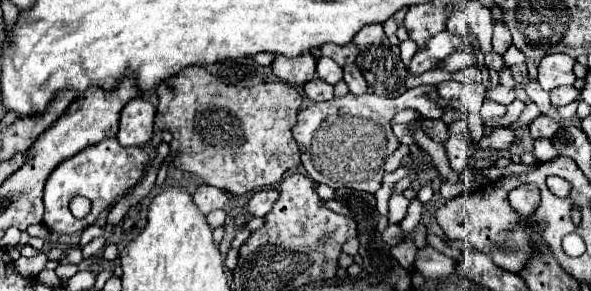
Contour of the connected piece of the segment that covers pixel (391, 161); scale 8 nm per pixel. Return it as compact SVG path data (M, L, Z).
M398 148L392 156L388 156L388 160L386 160L386 172L394 172L398 166L400 166L400 162L402 162L402 158L408 154L408 148Z

